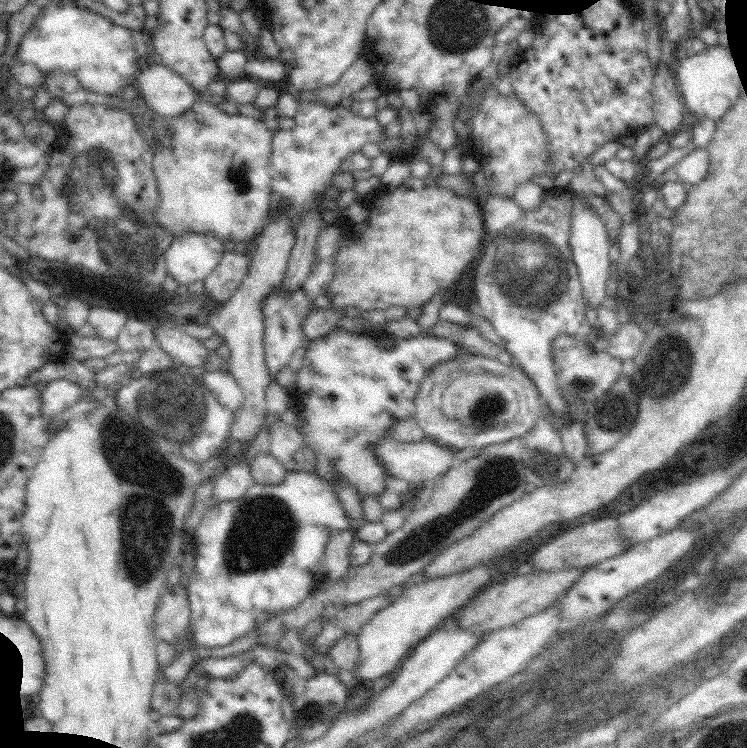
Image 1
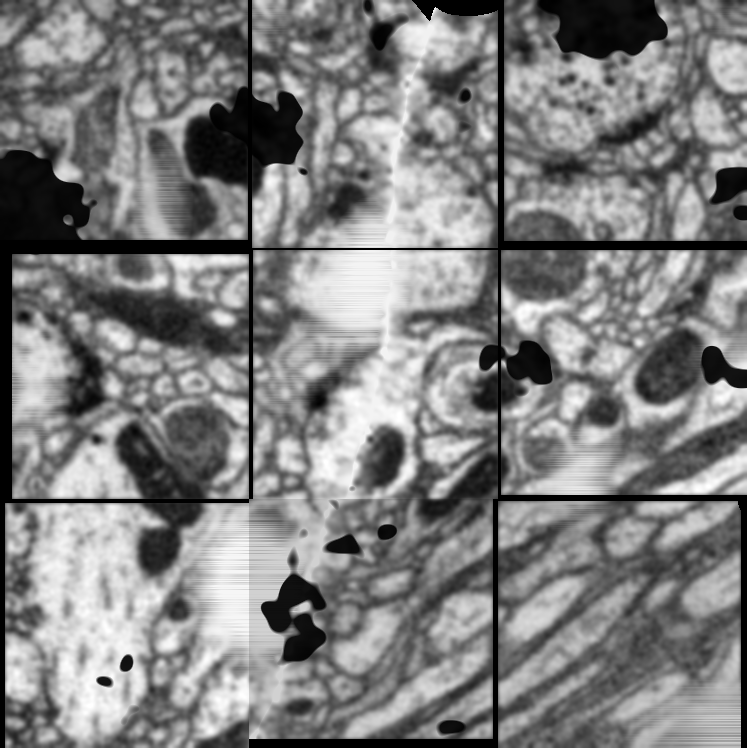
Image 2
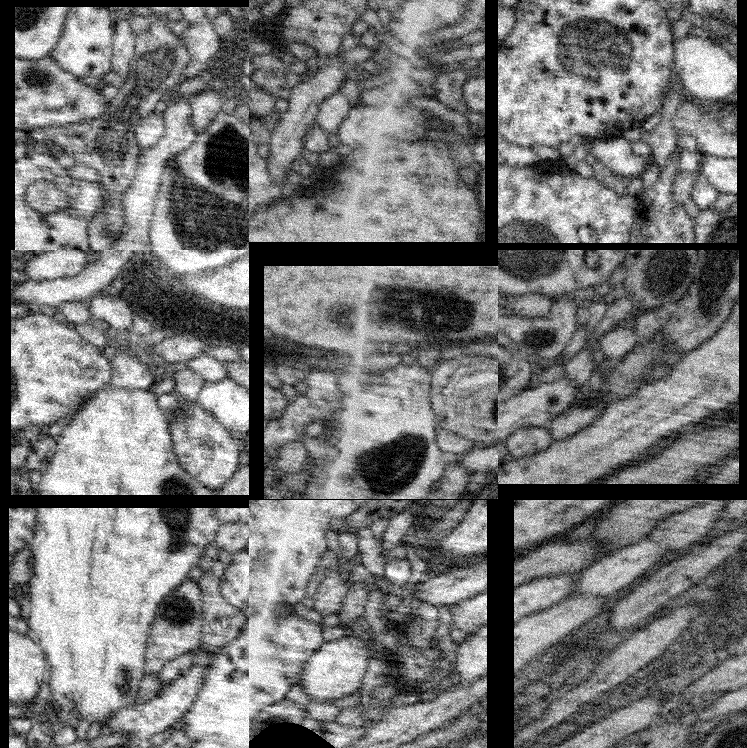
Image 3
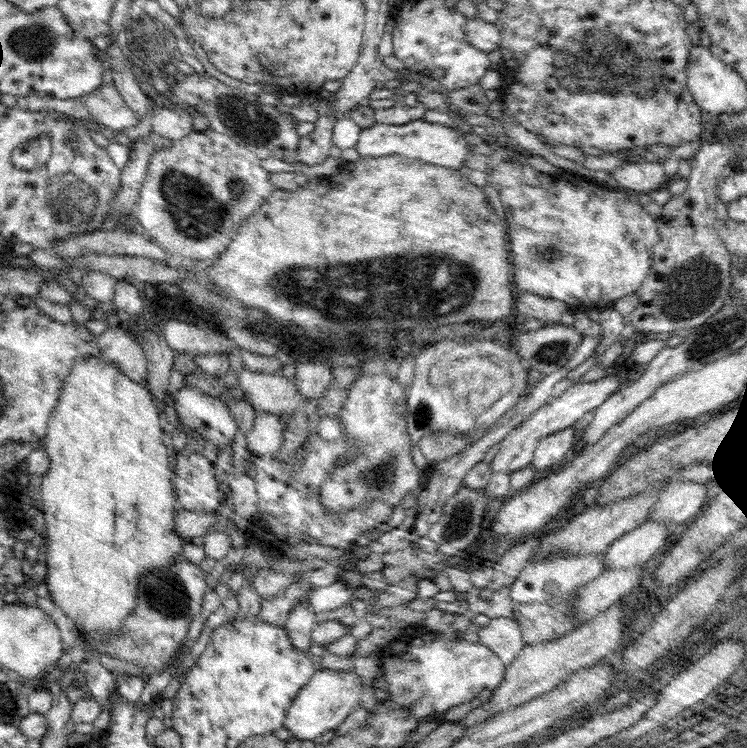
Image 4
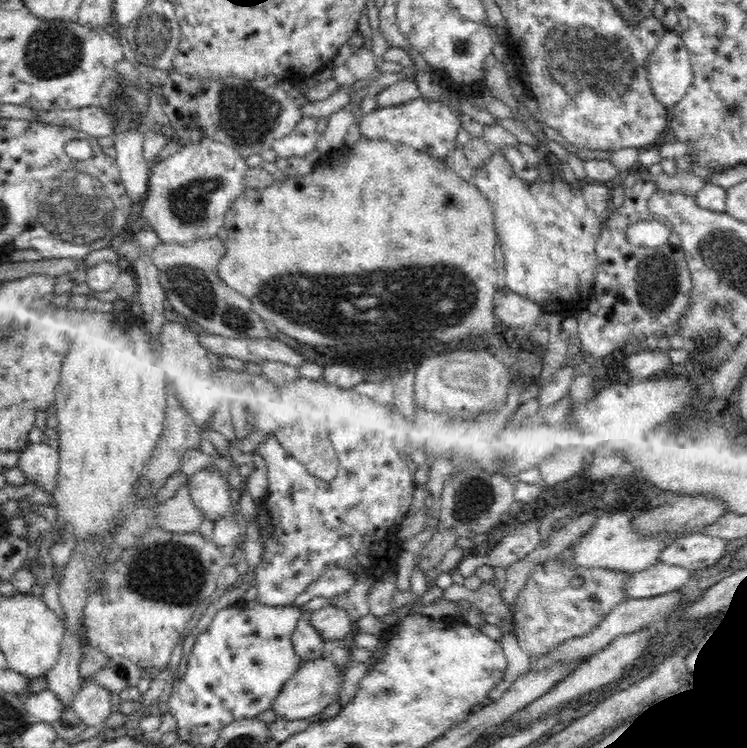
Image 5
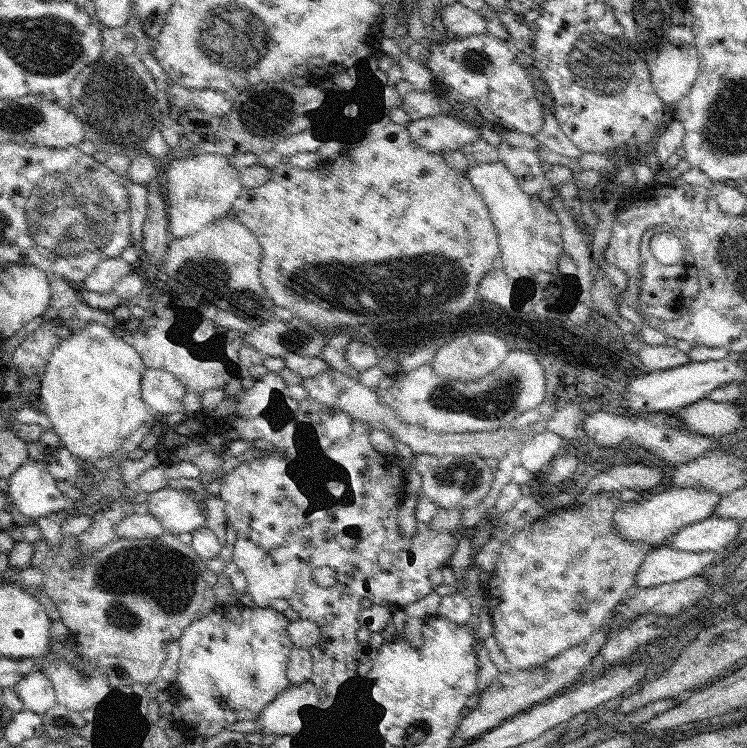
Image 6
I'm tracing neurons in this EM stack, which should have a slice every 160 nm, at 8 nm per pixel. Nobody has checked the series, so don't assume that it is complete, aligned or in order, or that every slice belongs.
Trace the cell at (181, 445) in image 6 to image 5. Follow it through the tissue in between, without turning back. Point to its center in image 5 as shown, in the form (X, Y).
(309, 443)

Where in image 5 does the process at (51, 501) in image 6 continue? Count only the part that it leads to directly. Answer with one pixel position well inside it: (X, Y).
(40, 462)

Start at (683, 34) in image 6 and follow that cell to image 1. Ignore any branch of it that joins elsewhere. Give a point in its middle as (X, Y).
(709, 83)

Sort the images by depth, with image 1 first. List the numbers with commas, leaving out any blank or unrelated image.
1, 2, 3, 4, 5, 6

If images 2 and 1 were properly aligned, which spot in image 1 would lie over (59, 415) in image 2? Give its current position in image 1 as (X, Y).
(40, 388)

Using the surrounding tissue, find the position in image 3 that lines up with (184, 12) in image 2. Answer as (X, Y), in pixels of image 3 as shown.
(199, 29)

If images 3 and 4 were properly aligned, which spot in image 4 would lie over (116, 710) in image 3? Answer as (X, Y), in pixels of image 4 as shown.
(121, 695)

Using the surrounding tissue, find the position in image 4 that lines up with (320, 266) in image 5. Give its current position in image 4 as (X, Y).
(332, 251)

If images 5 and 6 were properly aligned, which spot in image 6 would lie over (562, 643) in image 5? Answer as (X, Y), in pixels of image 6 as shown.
(550, 644)

